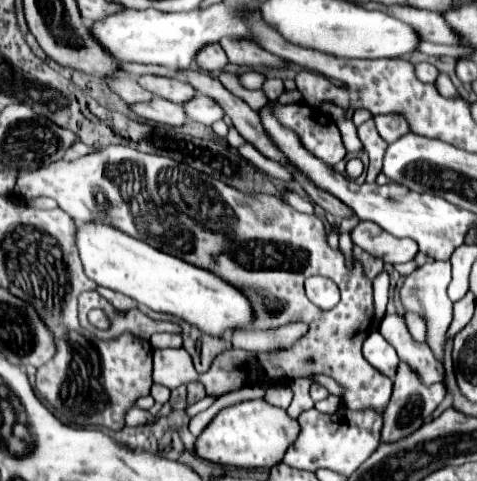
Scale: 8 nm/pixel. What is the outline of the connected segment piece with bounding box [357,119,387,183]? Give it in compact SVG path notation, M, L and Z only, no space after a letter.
M373 119L365 121L361 127L357 127L357 135L369 153L369 169L367 169L367 183L375 183L379 171L381 171L381 161L383 161L383 151L387 149L387 143L381 139L381 135L375 129Z

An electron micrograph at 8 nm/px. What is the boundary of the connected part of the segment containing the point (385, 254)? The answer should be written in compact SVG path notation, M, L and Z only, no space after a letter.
M359 221L351 231L351 239L361 249L391 265L407 263L417 255L417 243L413 239L395 239L387 231L379 231L379 225L371 221Z

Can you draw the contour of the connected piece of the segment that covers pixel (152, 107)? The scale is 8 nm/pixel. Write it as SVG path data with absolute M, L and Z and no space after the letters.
M155 97L153 101L149 103L137 103L137 105L131 105L131 109L149 119L149 121L157 121L157 123L165 123L165 125L171 125L171 127L181 127L185 125L187 121L187 115L185 115L185 109L179 105L179 103L173 103L173 101L167 101L163 97Z

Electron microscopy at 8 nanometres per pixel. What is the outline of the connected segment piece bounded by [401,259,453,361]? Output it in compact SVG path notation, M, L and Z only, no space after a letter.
M427 261L425 265L417 267L411 275L407 275L403 287L401 287L401 299L407 311L415 311L423 315L429 323L427 331L427 345L435 351L435 357L443 361L443 343L445 343L445 333L451 323L451 311L453 303L447 297L447 285L451 281L451 263L449 261Z

